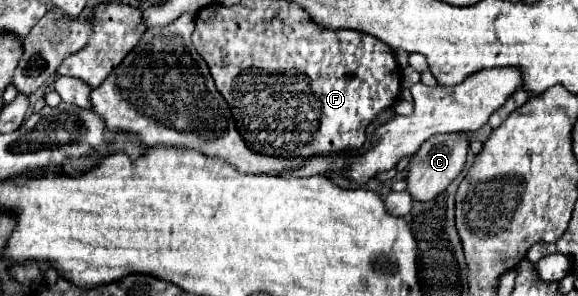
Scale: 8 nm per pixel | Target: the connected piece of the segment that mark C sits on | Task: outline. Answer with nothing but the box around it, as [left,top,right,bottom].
[407,133,469,201]

